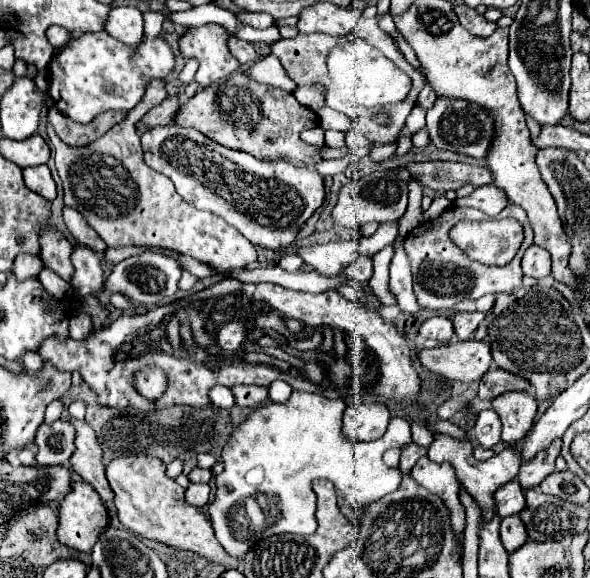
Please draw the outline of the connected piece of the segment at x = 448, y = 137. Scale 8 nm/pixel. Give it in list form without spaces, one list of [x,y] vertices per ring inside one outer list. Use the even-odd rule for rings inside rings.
[[[437,98],[435,106],[427,110],[427,132],[431,144],[435,144],[439,150],[451,150],[471,158],[485,158],[493,138],[493,120],[483,112],[483,108],[477,108],[477,104]]]

